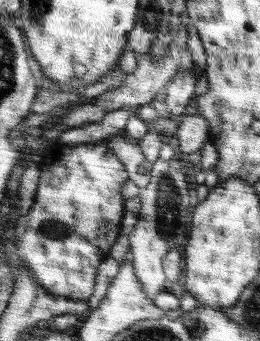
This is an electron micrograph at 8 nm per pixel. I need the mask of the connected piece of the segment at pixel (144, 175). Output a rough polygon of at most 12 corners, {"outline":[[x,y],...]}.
{"outline":[[117,134],[103,140],[140,189],[150,183],[152,164],[137,142]]}

